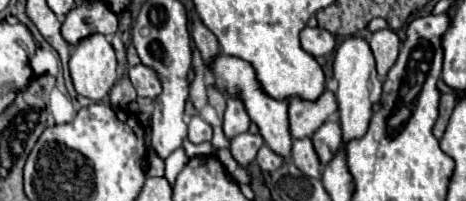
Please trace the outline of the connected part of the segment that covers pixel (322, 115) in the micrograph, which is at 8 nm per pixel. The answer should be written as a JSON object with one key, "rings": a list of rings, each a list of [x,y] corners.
{"rings":[[[326,90],[318,102],[302,102],[298,98],[290,100],[288,118],[292,138],[310,138],[330,116],[336,114],[336,110],[338,104],[330,90]]]}

